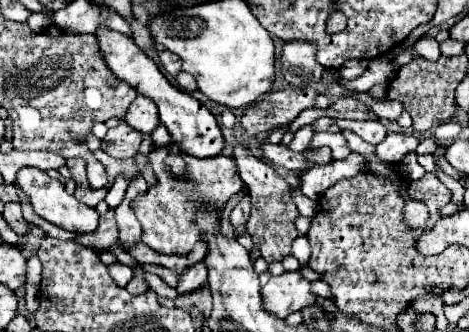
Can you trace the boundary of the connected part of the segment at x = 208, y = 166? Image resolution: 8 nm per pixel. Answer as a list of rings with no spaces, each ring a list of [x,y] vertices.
[[[156,149],[150,153],[150,163],[154,167],[154,173],[158,177],[158,185],[150,187],[146,195],[132,201],[132,209],[144,229],[142,241],[152,247],[154,251],[162,255],[188,255],[196,241],[200,241],[200,231],[194,225],[194,213],[200,205],[208,205],[220,213],[226,199],[230,199],[234,193],[246,191],[244,181],[240,179],[236,165],[230,157],[218,155],[212,159],[198,159],[184,155],[184,161],[188,163],[188,177],[176,179],[168,169],[164,169],[164,159],[168,157],[166,149]]]

